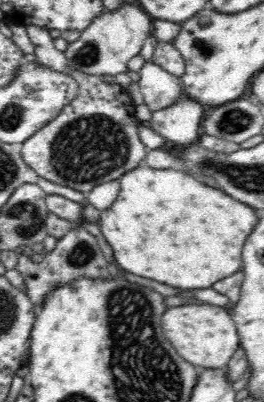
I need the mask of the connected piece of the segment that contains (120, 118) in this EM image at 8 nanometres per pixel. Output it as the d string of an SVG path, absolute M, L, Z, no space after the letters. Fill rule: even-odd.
M29 25L26 26L26 30L29 39L33 42L34 54L39 64L53 67L59 72L70 75L78 83L79 89L77 89L75 99L69 105L65 105L53 121L38 129L23 142L21 155L24 162L38 173L38 177L83 193L91 191L93 187L102 183L119 179L124 173L137 168L139 161L146 159L148 149L145 148L137 135L137 127L141 121L135 116L133 98L119 84L105 84L99 76L89 75L81 71L71 71L67 67L64 52L53 46L53 38L51 38L47 28Z

